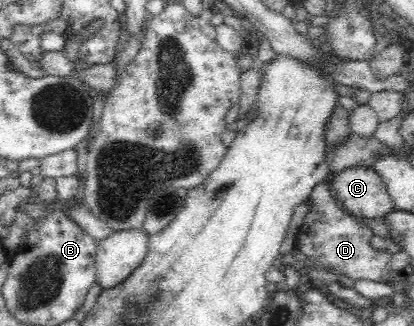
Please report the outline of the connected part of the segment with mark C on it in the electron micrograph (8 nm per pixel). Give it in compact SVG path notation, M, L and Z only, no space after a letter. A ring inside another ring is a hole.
M366 166L346 168L334 176L337 200L350 214L364 218L385 217L396 210L380 175Z

